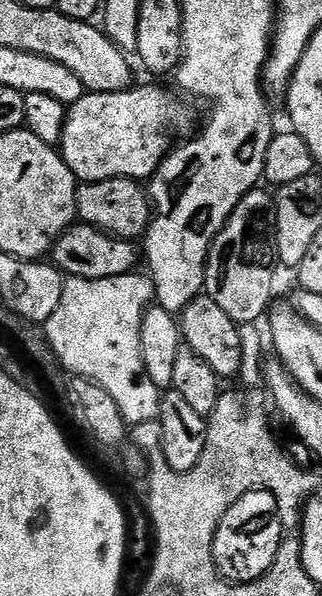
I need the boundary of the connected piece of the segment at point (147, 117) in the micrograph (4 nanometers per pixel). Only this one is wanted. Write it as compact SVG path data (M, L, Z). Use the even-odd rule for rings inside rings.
M148 83L145 87L133 85L127 91L110 93L93 91L71 104L66 110L62 137L58 144L60 156L66 161L70 173L74 173L81 184L111 179L151 180L162 165L162 161L168 156L168 152L173 150L174 144L187 140L193 134L192 126L196 123L195 113L183 103L185 100L175 90L172 91Z

